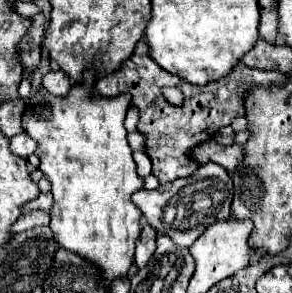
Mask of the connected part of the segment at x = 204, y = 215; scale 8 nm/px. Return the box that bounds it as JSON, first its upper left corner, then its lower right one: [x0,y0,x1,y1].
[133,163,233,247]

